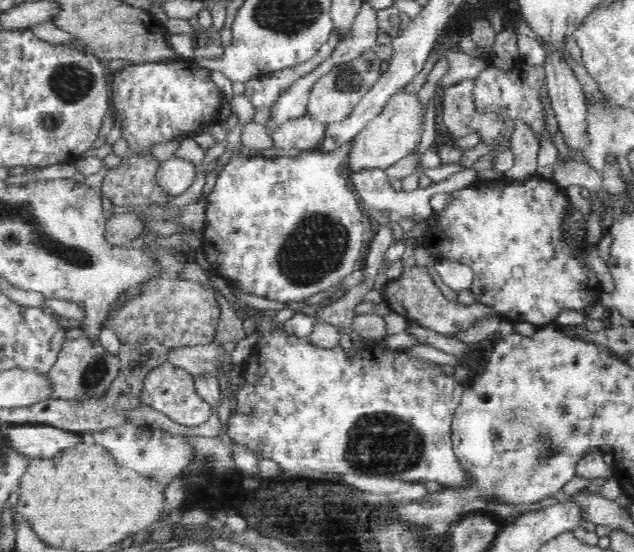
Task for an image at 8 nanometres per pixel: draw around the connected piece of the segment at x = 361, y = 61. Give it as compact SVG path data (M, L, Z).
M370 48L358 54L354 59L330 68L330 71L322 74L311 85L306 104L307 114L326 125L350 117L357 103L361 101L362 97L368 93L368 90L382 75L380 63L382 63L382 60L377 56L377 52L374 48Z

